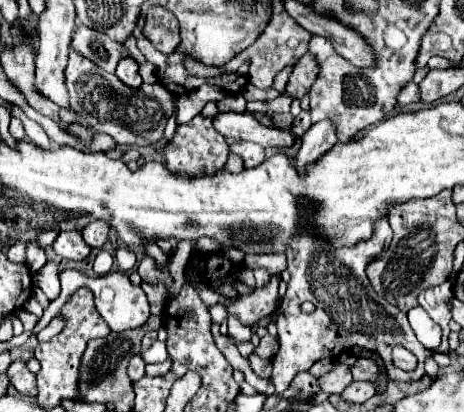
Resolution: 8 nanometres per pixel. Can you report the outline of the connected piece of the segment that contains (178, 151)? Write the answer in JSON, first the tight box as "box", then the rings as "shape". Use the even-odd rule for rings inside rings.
{"box":[162,115,228,175],"shape":[[[196,115],[190,123],[182,123],[176,127],[176,133],[170,139],[170,143],[162,147],[162,155],[166,159],[166,167],[172,173],[184,173],[184,175],[214,173],[226,165],[228,145],[226,139],[218,131],[214,131],[212,119]]]}

